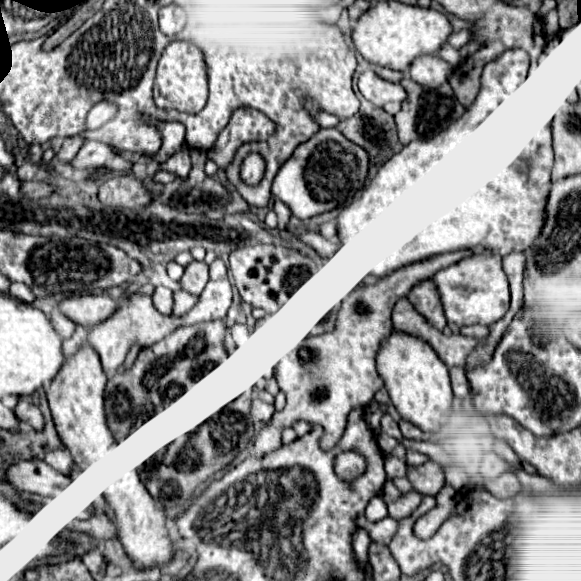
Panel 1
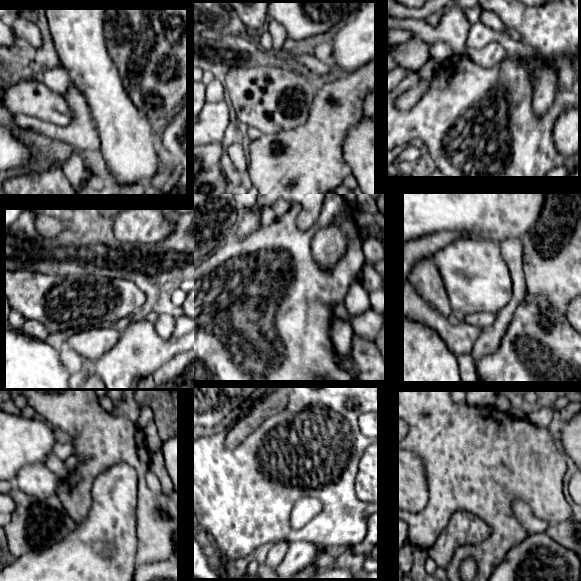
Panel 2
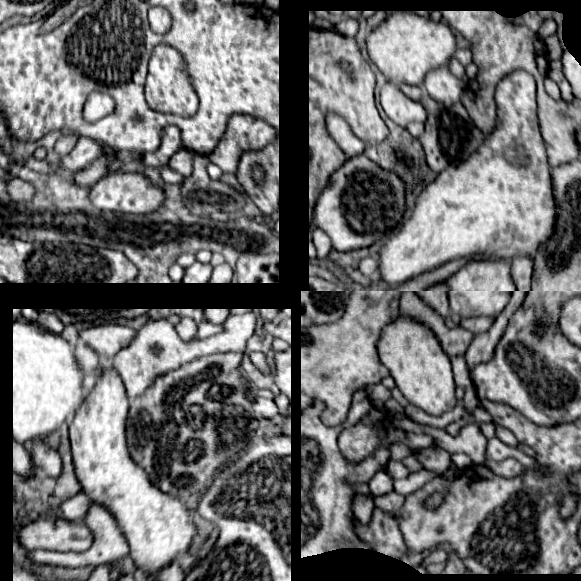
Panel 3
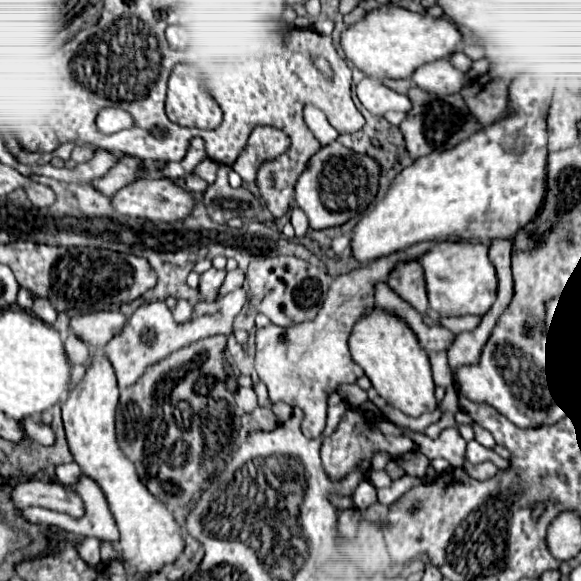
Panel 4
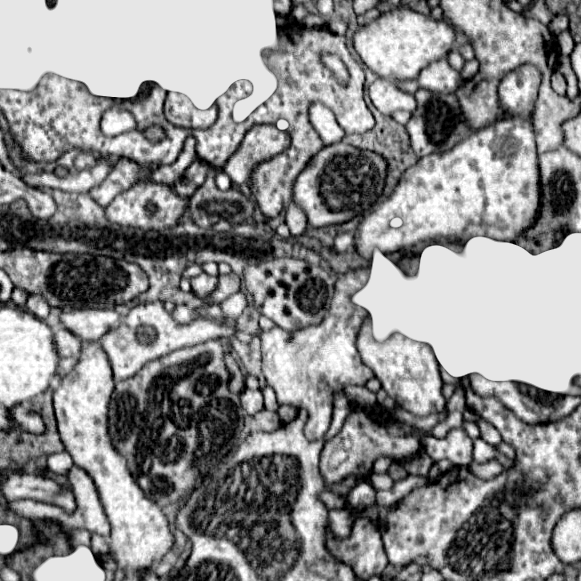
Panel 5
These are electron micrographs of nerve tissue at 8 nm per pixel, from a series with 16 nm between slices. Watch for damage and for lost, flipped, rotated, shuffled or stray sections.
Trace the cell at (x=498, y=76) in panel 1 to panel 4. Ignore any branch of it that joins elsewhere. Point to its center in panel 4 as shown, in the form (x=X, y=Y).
(x=490, y=188)

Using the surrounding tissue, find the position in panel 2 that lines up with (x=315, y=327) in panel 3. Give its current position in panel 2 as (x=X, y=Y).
(x=284, y=134)

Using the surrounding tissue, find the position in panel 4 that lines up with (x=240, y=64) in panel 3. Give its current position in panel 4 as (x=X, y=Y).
(x=262, y=77)

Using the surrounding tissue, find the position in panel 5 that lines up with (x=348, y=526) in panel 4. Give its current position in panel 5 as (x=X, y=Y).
(x=342, y=526)

